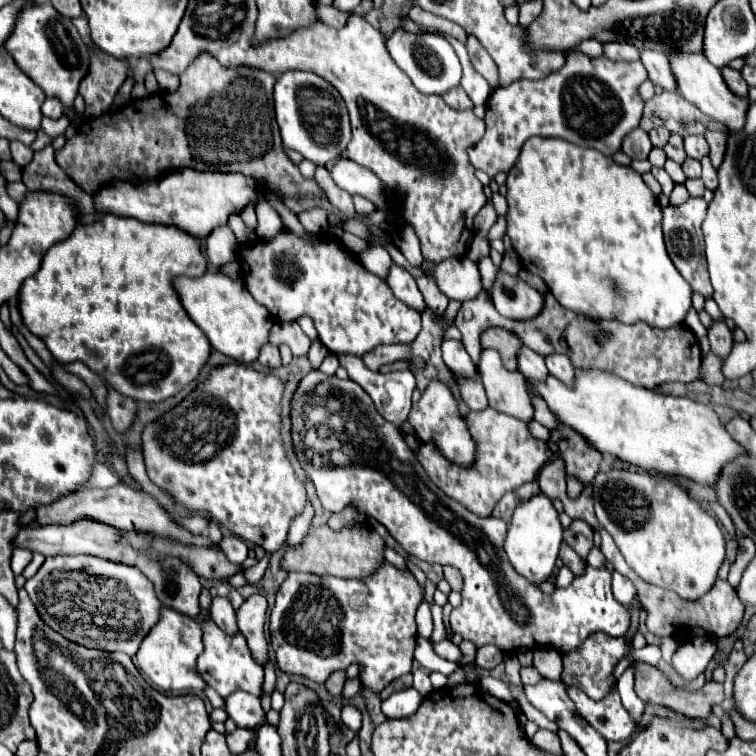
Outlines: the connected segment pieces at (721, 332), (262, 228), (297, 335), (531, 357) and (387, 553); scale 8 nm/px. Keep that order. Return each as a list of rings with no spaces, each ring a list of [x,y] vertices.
[[[723,321],[713,323],[707,337],[709,337],[711,353],[715,353],[719,359],[727,359],[727,355],[731,353],[731,347],[733,347],[733,337],[731,337],[731,331],[727,329],[727,325]]]
[[[259,203],[255,211],[257,211],[257,221],[259,221],[257,225],[259,239],[273,239],[277,233],[283,231],[281,217],[269,203]]]
[[[289,321],[289,323],[273,325],[273,329],[269,333],[269,343],[275,343],[275,345],[287,343],[291,347],[293,355],[299,357],[299,355],[307,355],[311,339],[301,331],[301,327],[295,321]]]
[[[521,347],[517,353],[517,365],[519,365],[519,373],[523,373],[525,377],[533,377],[533,379],[545,379],[549,375],[543,357],[535,351],[531,351],[529,347]]]
[[[385,546],[384,548],[384,556],[389,563],[397,567],[398,569],[408,570],[405,559],[399,555],[397,552],[395,552],[393,549],[389,548],[388,546]]]

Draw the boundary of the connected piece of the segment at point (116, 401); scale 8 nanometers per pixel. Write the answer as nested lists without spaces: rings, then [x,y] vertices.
[[[109,389],[107,413],[109,413],[109,417],[111,417],[113,427],[115,427],[119,433],[123,433],[123,431],[127,431],[127,427],[129,427],[131,421],[133,421],[135,401],[133,401],[133,399],[127,399],[125,395],[119,395],[117,391],[111,391],[111,389]]]

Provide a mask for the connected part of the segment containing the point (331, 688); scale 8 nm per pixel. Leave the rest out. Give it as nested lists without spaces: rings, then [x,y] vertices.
[[[335,671],[327,681],[325,681],[325,687],[331,695],[339,697],[341,691],[343,691],[343,683],[345,683],[345,671]]]

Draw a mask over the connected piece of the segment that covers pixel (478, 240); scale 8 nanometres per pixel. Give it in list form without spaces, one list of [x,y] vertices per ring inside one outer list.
[[[475,235],[471,245],[469,245],[469,249],[467,249],[467,257],[477,263],[479,259],[483,259],[487,255],[489,255],[489,243],[481,235]]]

